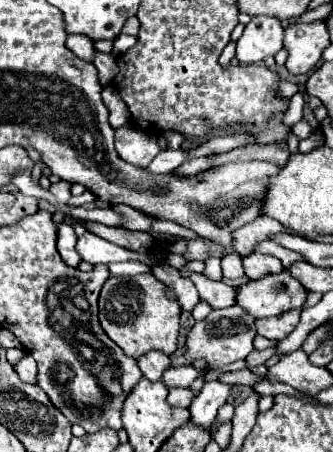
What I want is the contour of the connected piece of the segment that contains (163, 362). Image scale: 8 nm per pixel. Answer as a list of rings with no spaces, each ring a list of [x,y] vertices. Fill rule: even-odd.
[[[150,351],[148,355],[138,359],[138,367],[146,379],[156,383],[156,381],[162,381],[164,371],[170,367],[170,357],[164,353],[158,353],[158,351]]]

